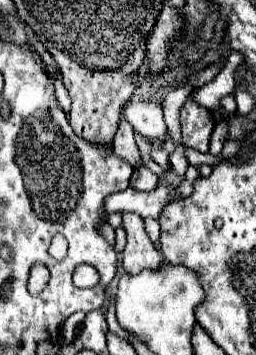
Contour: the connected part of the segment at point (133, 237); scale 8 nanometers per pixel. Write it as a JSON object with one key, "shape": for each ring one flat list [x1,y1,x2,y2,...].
{"shape":[[123,213,123,227,127,231,127,247,123,251,123,269,131,275,143,269,163,265,163,255,151,243,143,229,143,219,133,213]]}

